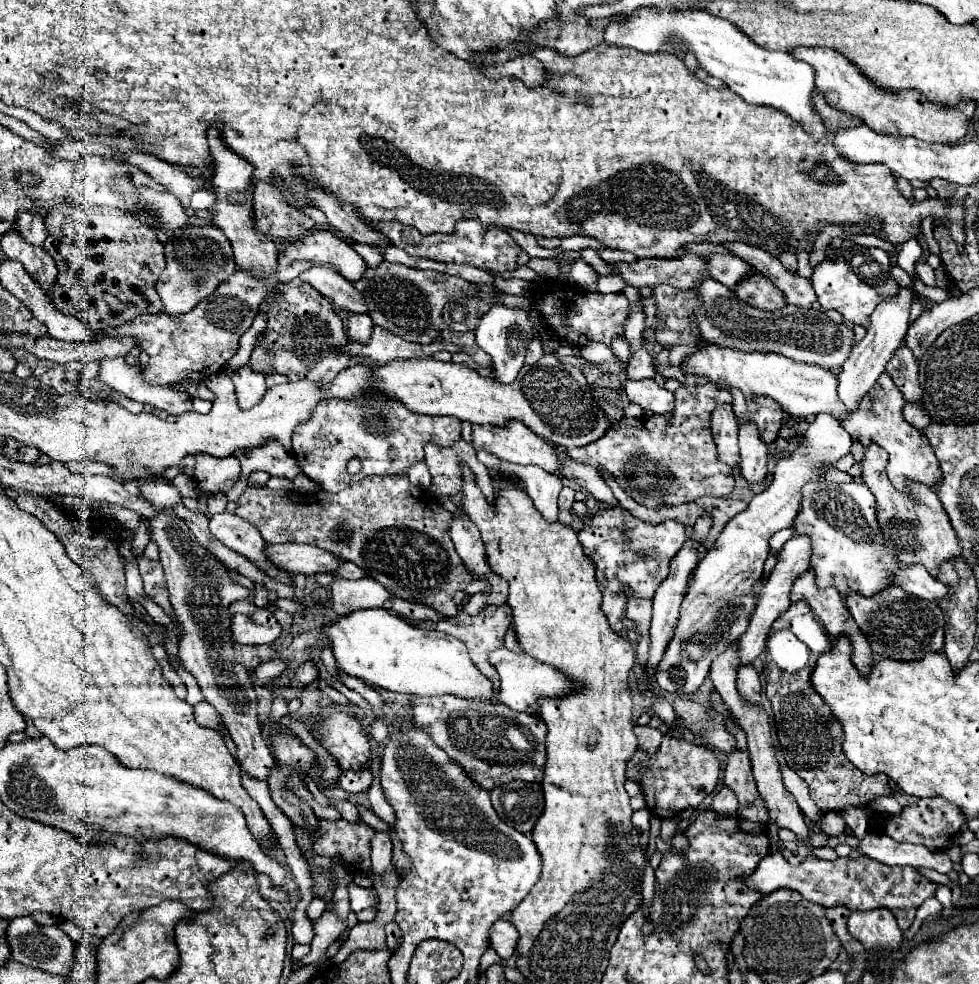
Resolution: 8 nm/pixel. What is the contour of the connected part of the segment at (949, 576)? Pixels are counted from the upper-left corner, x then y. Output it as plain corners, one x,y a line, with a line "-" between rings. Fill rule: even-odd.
952,562
942,564
938,580
940,580
940,582
944,582
944,584
950,584
950,586
952,586
952,584
958,584
958,576
956,576
956,570
952,568

